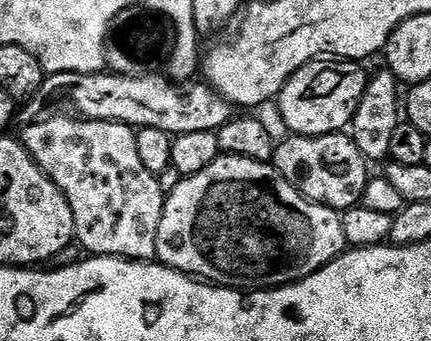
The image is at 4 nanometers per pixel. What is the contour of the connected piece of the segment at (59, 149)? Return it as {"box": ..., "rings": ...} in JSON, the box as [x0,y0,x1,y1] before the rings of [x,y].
{"box":[21,114,165,262],"rings":[[[51,114],[36,124],[22,129],[21,139],[32,160],[59,187],[61,194],[73,210],[75,240],[91,256],[119,256],[123,260],[151,262],[156,259],[157,230],[161,226],[161,214],[165,194],[159,185],[158,175],[141,163],[137,150],[136,129],[117,122],[84,120],[82,116]]]}

